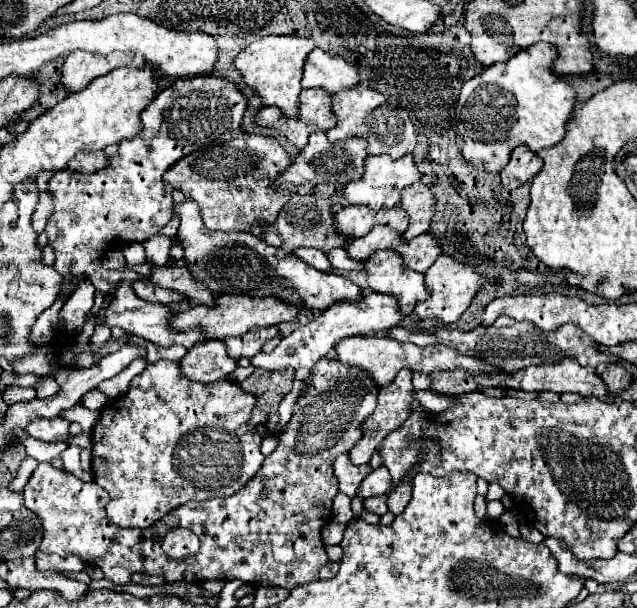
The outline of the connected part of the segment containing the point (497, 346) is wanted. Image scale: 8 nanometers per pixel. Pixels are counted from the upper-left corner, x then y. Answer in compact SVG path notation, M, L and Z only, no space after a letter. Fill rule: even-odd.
M498 317L492 325L488 327L476 327L474 331L468 333L460 333L454 331L454 337L442 337L444 331L432 334L422 332L413 332L403 327L393 327L389 330L389 337L399 342L411 342L415 345L424 347L432 345L432 343L444 343L444 345L452 345L456 347L460 353L472 355L472 357L480 357L486 363L492 363L496 367L500 367L504 373L512 373L530 365L544 365L544 363L558 363L564 357L574 357L578 359L580 365L590 365L596 367L596 361L608 361L610 357L606 357L604 353L600 353L600 345L596 341L592 341L590 337L586 337L586 333L582 333L582 329L578 329L578 325L566 323L560 329L556 329L554 333L542 333L536 325L530 325L528 321L514 321L510 317Z

